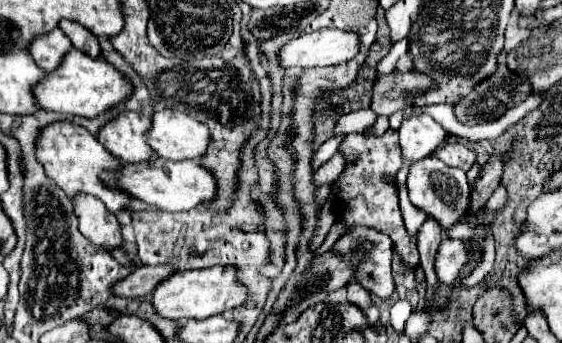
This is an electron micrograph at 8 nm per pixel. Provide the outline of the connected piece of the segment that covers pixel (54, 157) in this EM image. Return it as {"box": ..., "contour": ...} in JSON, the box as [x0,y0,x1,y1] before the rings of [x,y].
{"box":[36,121,132,213],"contour":[[[70,121],[48,123],[44,129],[40,129],[40,135],[36,139],[36,157],[42,163],[46,175],[68,197],[74,197],[76,193],[90,193],[90,195],[98,197],[112,213],[122,211],[132,201],[130,195],[110,191],[102,185],[98,173],[102,173],[106,169],[118,169],[120,161],[110,151],[106,151],[106,147],[100,141],[96,141],[96,137],[88,129],[84,129],[82,125],[76,125]]]}

